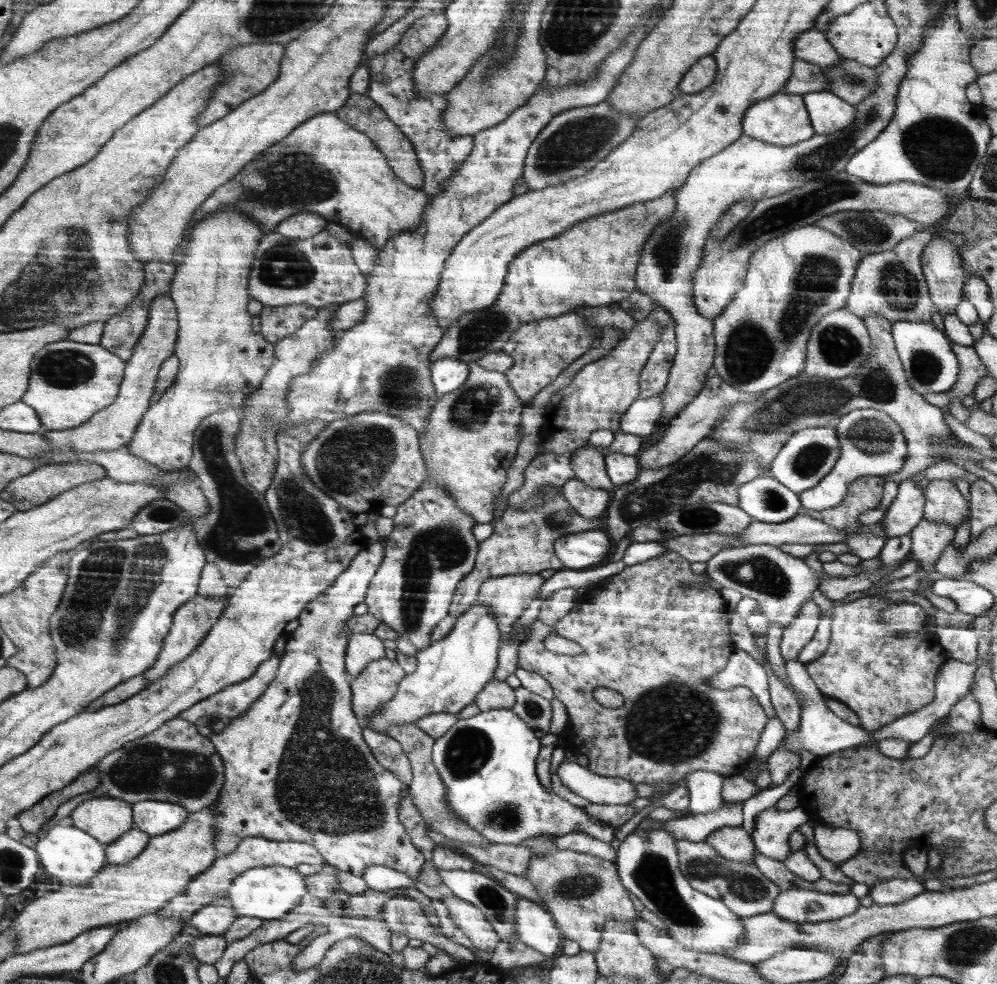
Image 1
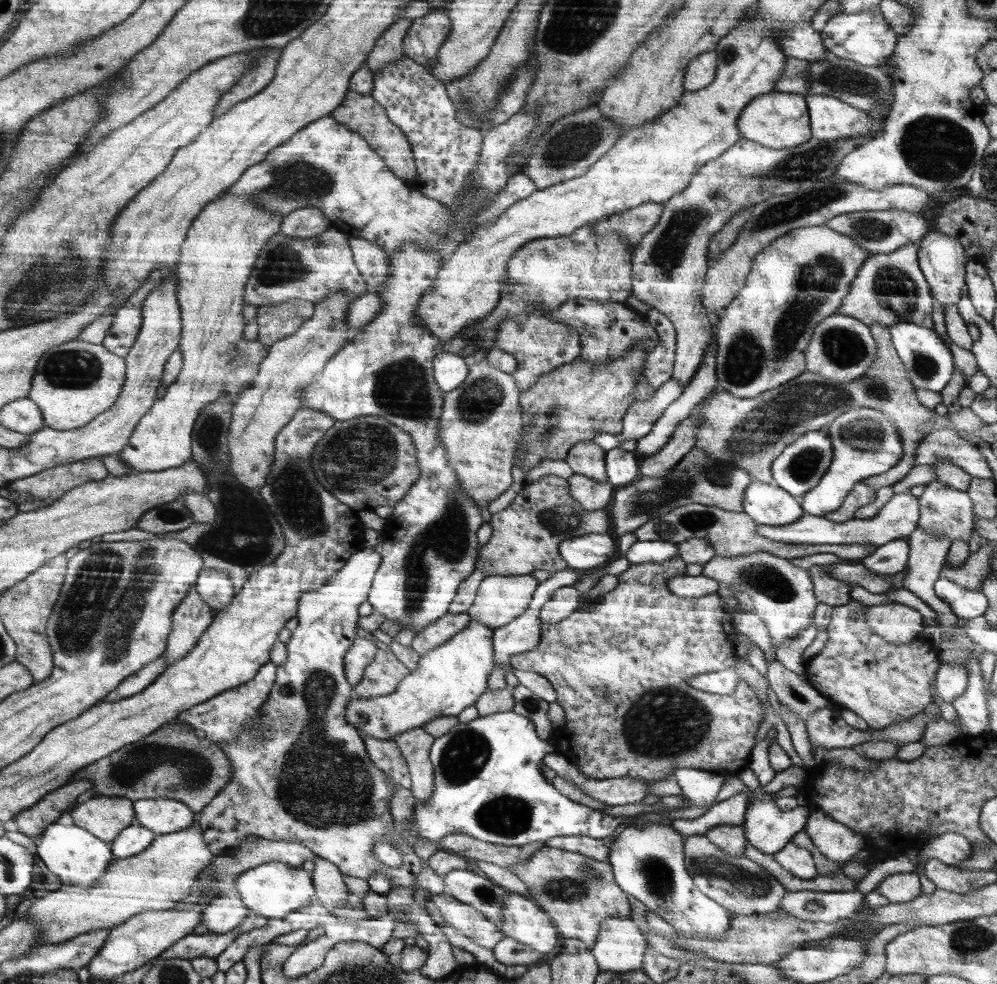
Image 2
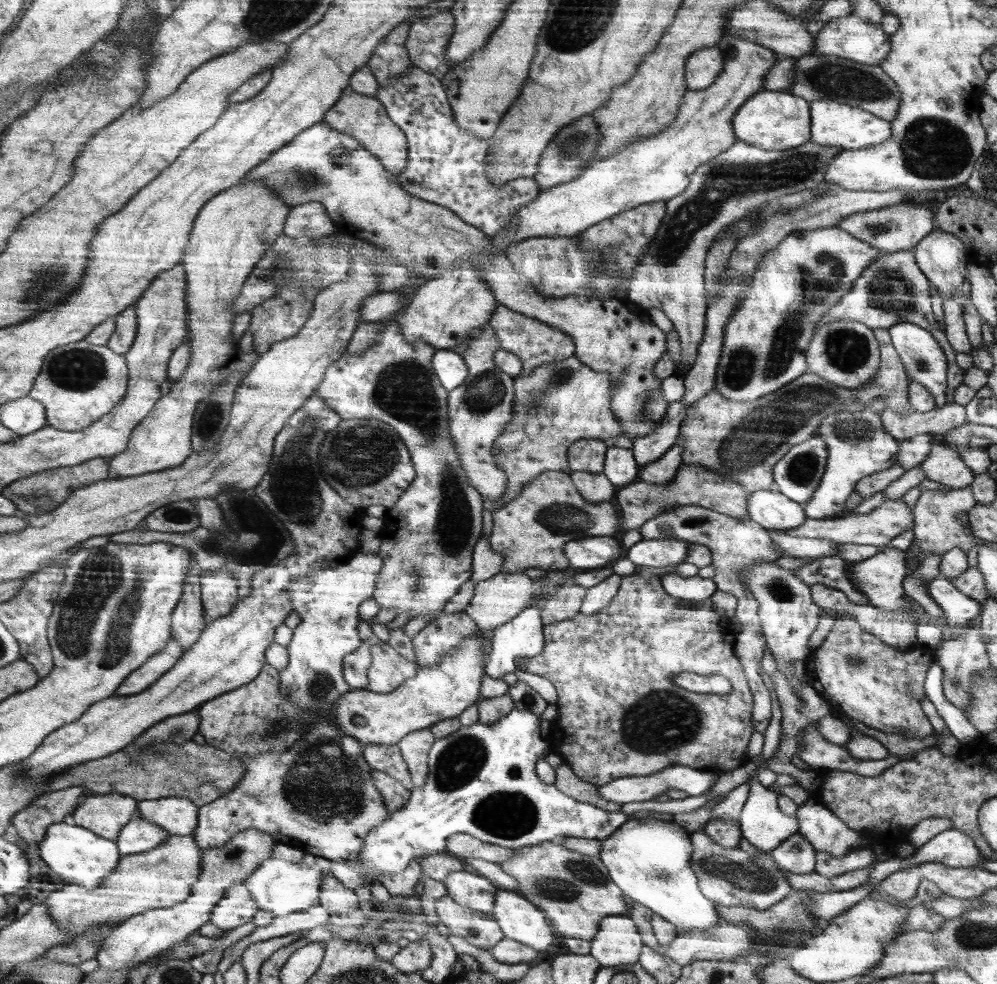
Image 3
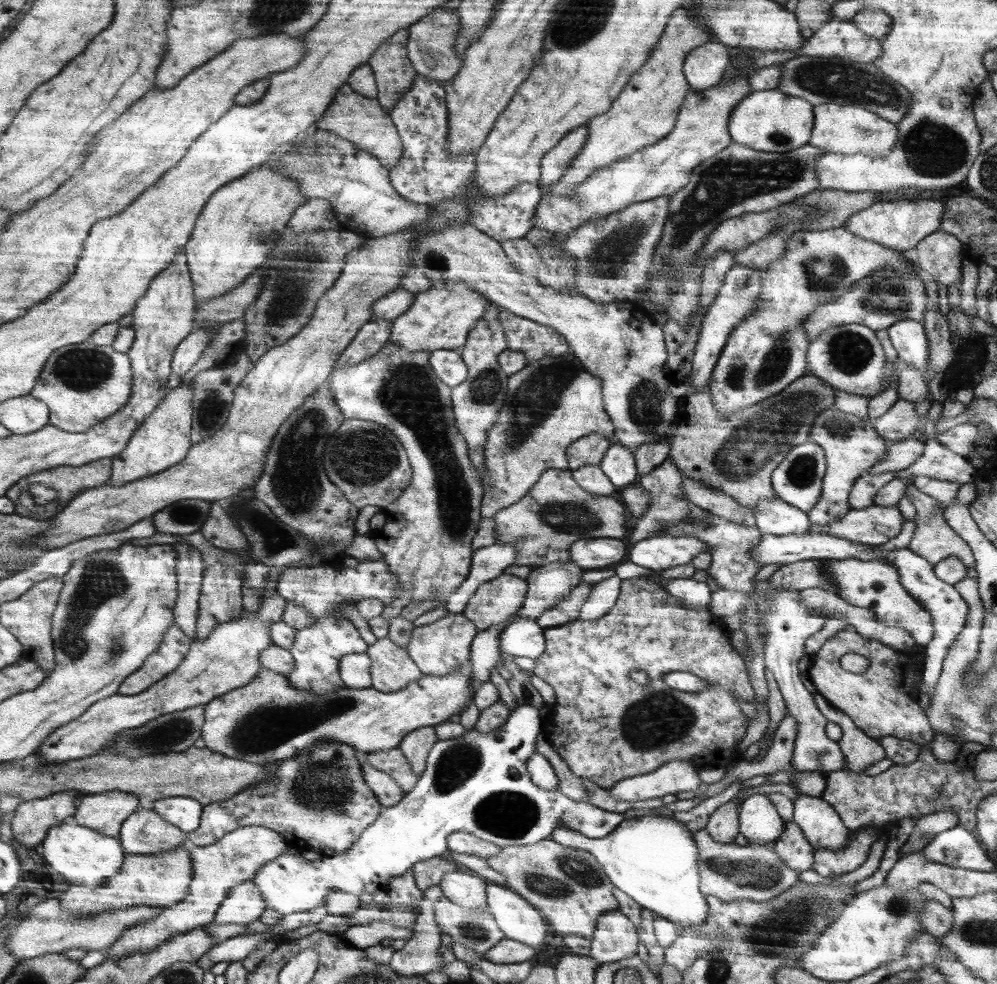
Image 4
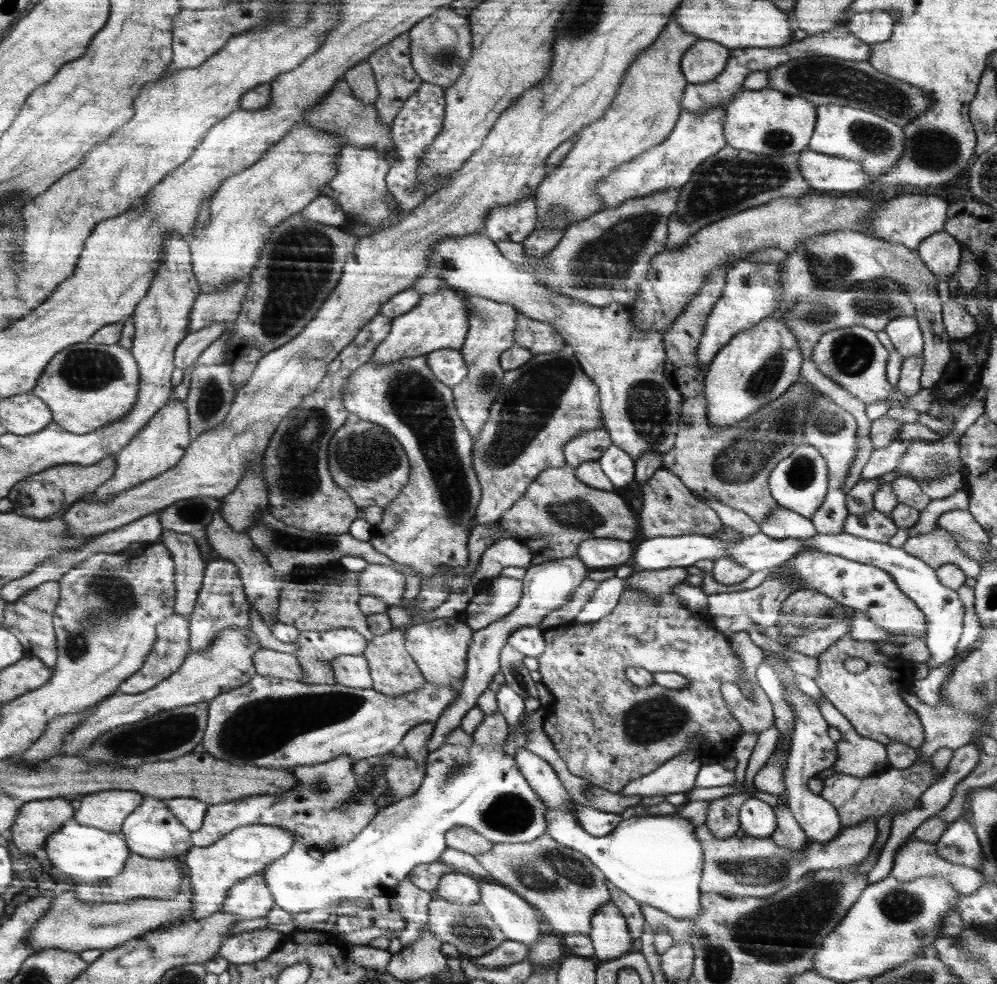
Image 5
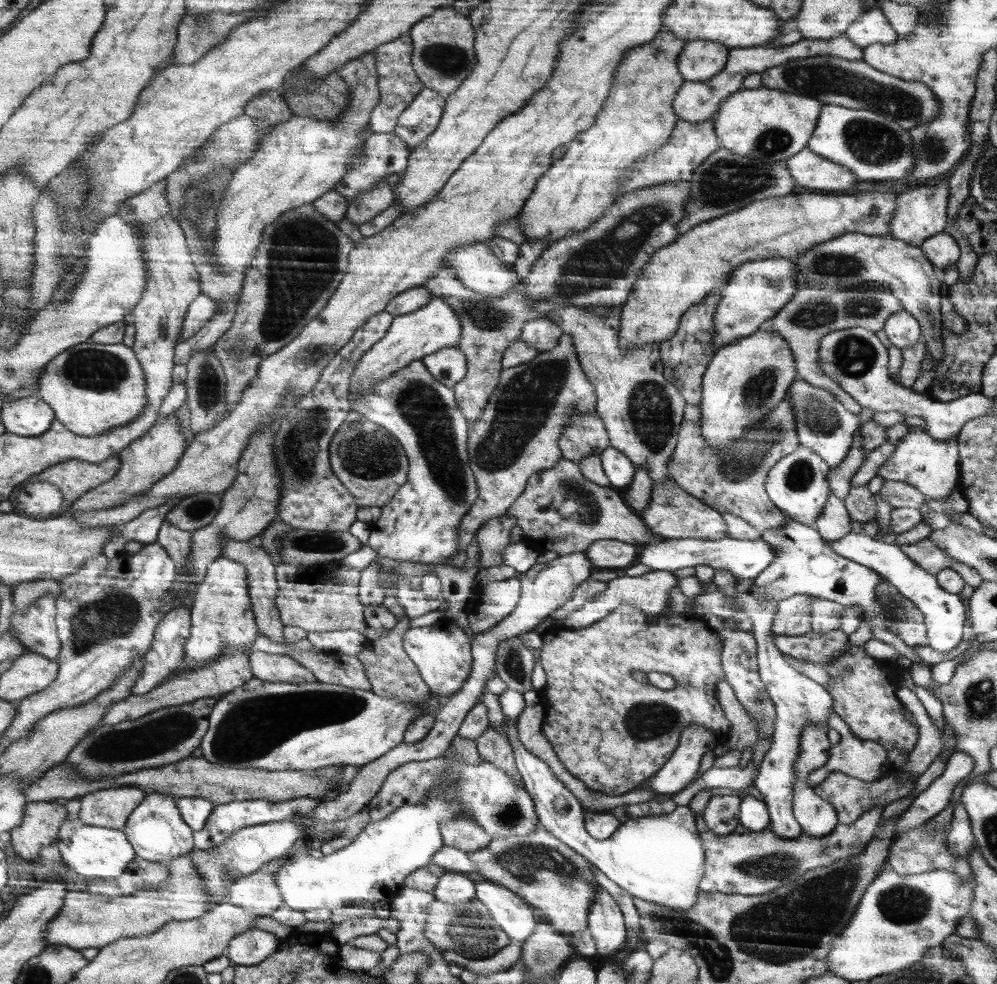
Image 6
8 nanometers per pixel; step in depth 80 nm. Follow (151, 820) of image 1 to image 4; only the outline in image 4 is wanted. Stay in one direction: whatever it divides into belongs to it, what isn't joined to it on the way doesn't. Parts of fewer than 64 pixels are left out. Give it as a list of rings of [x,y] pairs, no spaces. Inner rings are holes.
[[[172,796],[154,801],[151,806],[166,820],[180,827],[185,834],[196,831],[202,822],[203,804],[187,796]]]

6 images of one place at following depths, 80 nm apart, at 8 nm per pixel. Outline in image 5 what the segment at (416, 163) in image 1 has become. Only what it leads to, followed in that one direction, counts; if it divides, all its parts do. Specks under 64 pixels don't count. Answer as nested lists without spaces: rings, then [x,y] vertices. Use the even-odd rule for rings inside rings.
[[[342,78],[335,84],[335,88],[322,103],[316,104],[316,107],[307,108],[307,124],[320,131],[334,132],[343,138],[348,145],[356,147],[374,147],[384,153],[388,160],[396,160],[398,151],[395,140],[393,140],[392,127],[384,126],[379,120],[378,109],[375,104],[364,104],[355,97],[354,90]]]

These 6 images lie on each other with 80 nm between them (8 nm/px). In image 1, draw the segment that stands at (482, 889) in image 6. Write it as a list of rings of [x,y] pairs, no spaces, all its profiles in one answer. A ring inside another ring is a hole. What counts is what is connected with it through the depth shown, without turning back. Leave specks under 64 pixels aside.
[[[518,896],[516,929],[518,939],[546,956],[560,948],[562,934],[555,923],[555,917],[540,908],[538,902],[534,904],[530,899]]]

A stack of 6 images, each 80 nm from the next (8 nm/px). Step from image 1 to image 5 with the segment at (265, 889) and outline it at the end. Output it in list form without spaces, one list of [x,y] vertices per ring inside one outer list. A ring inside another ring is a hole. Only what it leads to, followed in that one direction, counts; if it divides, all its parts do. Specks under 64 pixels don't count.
[[[525,698],[521,721],[515,730],[510,730],[504,744],[487,746],[473,742],[470,746],[448,743],[439,746],[439,749],[431,752],[427,759],[426,775],[414,795],[382,806],[375,819],[359,832],[358,837],[343,847],[324,852],[323,858],[316,859],[308,855],[304,841],[296,838],[288,854],[273,860],[265,870],[262,870],[265,872],[264,876],[275,906],[294,914],[316,908],[330,909],[332,905],[344,902],[371,900],[380,893],[390,895],[391,891],[399,886],[399,882],[408,878],[411,871],[419,864],[438,860],[447,847],[447,832],[458,827],[472,828],[494,844],[532,842],[546,834],[549,828],[547,805],[528,783],[516,763],[516,754],[520,749],[526,749],[528,734],[531,732],[528,720],[525,718],[534,714],[540,706],[542,704],[538,698]],[[573,802],[569,807],[573,810],[579,825],[582,825],[584,830],[595,837],[610,835],[623,823],[623,818],[618,813],[604,812],[602,809],[592,808],[576,802]]]

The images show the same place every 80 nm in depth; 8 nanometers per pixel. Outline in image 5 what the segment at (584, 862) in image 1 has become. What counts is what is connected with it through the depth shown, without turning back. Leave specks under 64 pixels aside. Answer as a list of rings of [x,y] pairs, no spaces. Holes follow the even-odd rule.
[[[548,834],[532,842],[495,843],[490,851],[475,855],[494,882],[511,888],[536,905],[549,929],[558,935],[591,931],[591,920],[611,900],[607,877],[584,853],[560,844]]]

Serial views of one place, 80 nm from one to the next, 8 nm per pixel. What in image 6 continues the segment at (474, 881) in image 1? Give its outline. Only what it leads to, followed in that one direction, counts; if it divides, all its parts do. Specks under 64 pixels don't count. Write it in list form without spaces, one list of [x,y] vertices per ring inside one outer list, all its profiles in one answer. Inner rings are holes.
[[[449,871],[443,874],[435,890],[435,900],[452,903],[465,903],[475,898],[475,883],[464,873]]]

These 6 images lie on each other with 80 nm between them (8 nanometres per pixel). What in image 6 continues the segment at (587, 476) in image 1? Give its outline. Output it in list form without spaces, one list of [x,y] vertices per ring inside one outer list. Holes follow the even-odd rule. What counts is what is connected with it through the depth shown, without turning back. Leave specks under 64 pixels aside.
[[[574,413],[559,438],[562,458],[575,463],[610,446],[610,434],[596,413]]]

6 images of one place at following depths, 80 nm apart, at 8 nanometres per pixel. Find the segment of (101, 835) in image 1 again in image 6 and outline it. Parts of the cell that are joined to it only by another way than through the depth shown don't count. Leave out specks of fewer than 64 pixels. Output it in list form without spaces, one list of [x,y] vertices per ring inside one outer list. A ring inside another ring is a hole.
[[[137,786],[102,789],[80,797],[80,824],[123,829],[132,812],[146,798]]]

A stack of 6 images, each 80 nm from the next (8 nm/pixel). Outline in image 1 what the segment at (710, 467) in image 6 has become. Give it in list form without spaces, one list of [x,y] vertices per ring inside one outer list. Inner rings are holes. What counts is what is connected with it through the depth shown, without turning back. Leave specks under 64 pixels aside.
[[[870,314],[864,320],[868,320],[868,332],[872,332],[872,348],[876,348],[876,352],[872,353],[872,360],[868,360],[868,364],[864,364],[864,368],[860,368],[860,372],[856,371],[856,376],[847,376],[843,379],[828,379],[826,377],[805,375],[803,372],[795,378],[788,379],[786,382],[779,384],[778,387],[770,388],[763,391],[763,395],[752,403],[736,403],[734,407],[730,407],[727,415],[716,423],[714,430],[706,436],[719,440],[720,444],[727,444],[727,448],[732,448],[733,452],[739,449],[739,452],[758,453],[759,466],[762,468],[762,474],[769,474],[769,468],[774,462],[776,455],[782,450],[784,444],[792,438],[796,432],[805,428],[814,428],[816,426],[826,426],[831,424],[850,411],[858,409],[876,409],[880,412],[887,413],[902,427],[902,431],[908,441],[908,460],[906,466],[900,472],[886,477],[886,482],[902,482],[917,472],[936,464],[939,461],[947,461],[943,458],[943,454],[951,453],[954,447],[960,443],[963,447],[964,442],[960,441],[944,422],[944,412],[949,411],[945,407],[938,408],[924,400],[924,397],[916,392],[907,380],[907,375],[903,369],[902,359],[898,350],[895,348],[894,322],[878,316],[878,314]]]

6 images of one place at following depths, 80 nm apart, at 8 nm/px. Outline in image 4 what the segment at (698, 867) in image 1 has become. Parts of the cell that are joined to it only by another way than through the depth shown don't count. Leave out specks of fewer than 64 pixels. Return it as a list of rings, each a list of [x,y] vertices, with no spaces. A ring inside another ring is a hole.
[[[706,829],[694,833],[699,852],[699,889],[705,896],[717,896],[723,901],[753,900],[771,901],[794,887],[800,881],[800,872],[789,867],[771,844],[758,844],[749,841],[739,845],[736,842],[716,841]]]

